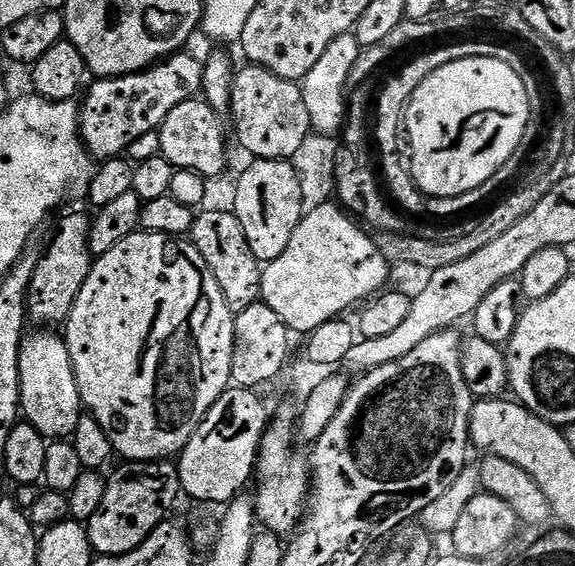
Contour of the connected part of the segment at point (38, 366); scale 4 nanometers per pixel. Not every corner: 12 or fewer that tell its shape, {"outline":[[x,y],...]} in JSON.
{"outline":[[64,338],[21,341],[24,418],[46,440],[72,436],[83,414]]}

